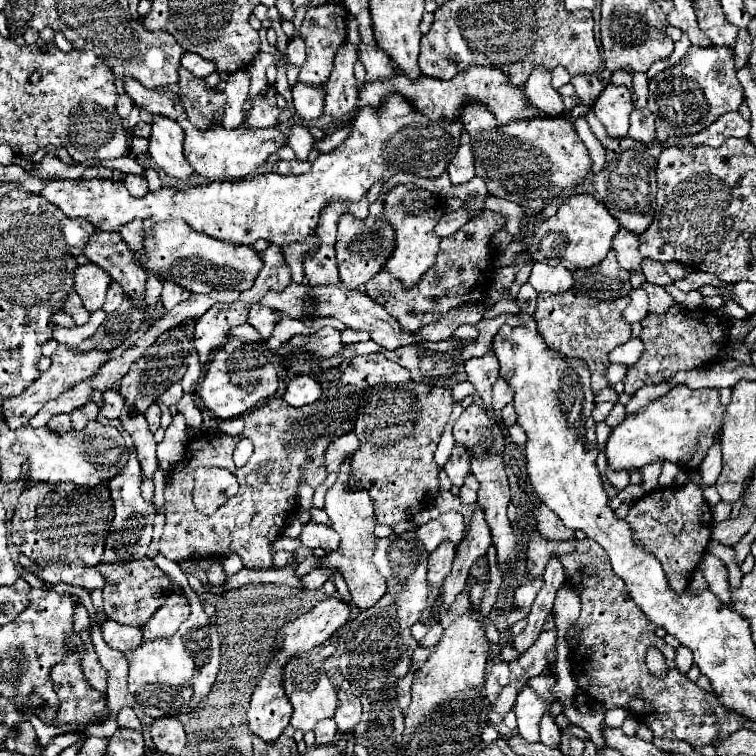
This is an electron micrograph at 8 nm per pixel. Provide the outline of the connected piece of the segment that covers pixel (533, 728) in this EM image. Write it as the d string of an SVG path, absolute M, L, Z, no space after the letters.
M524 687L514 703L514 713L518 719L518 733L530 741L538 741L538 723L546 713L546 703L530 687Z

